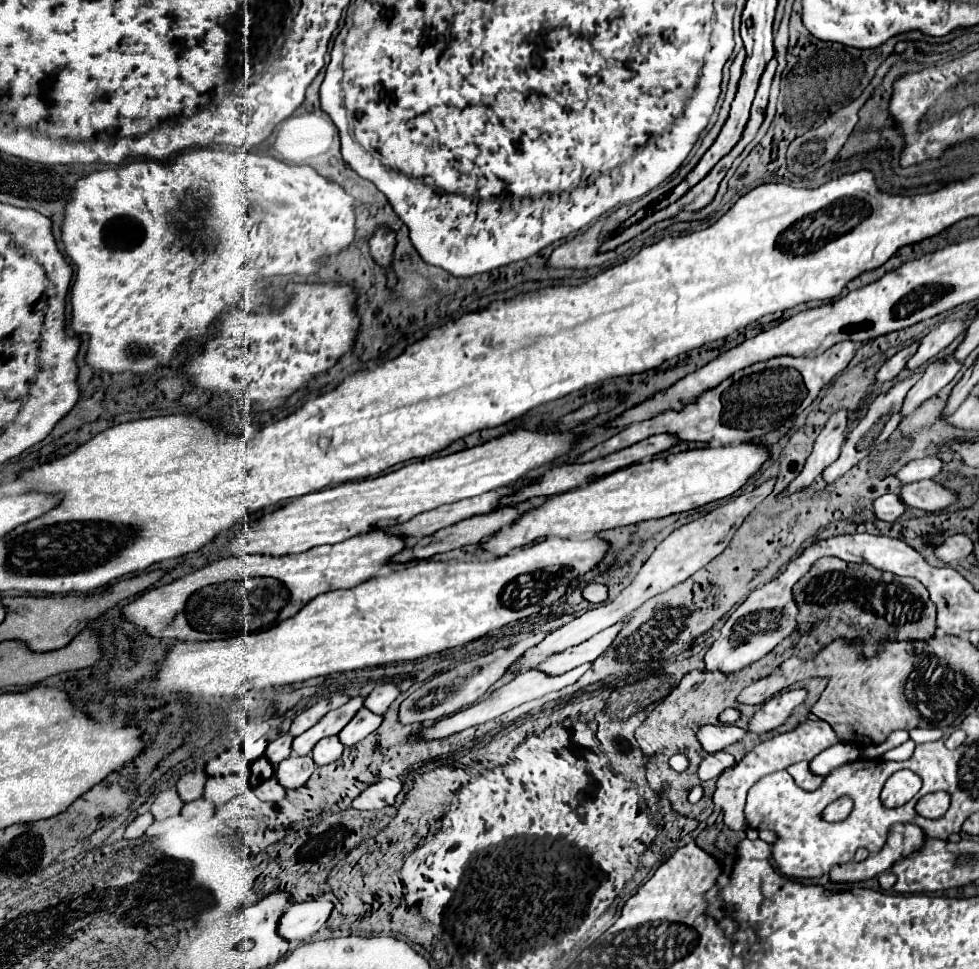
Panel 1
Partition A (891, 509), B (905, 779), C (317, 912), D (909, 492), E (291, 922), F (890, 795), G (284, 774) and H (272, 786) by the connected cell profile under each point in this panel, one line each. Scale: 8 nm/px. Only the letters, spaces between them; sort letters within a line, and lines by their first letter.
A
B F
C E
D
G
H

